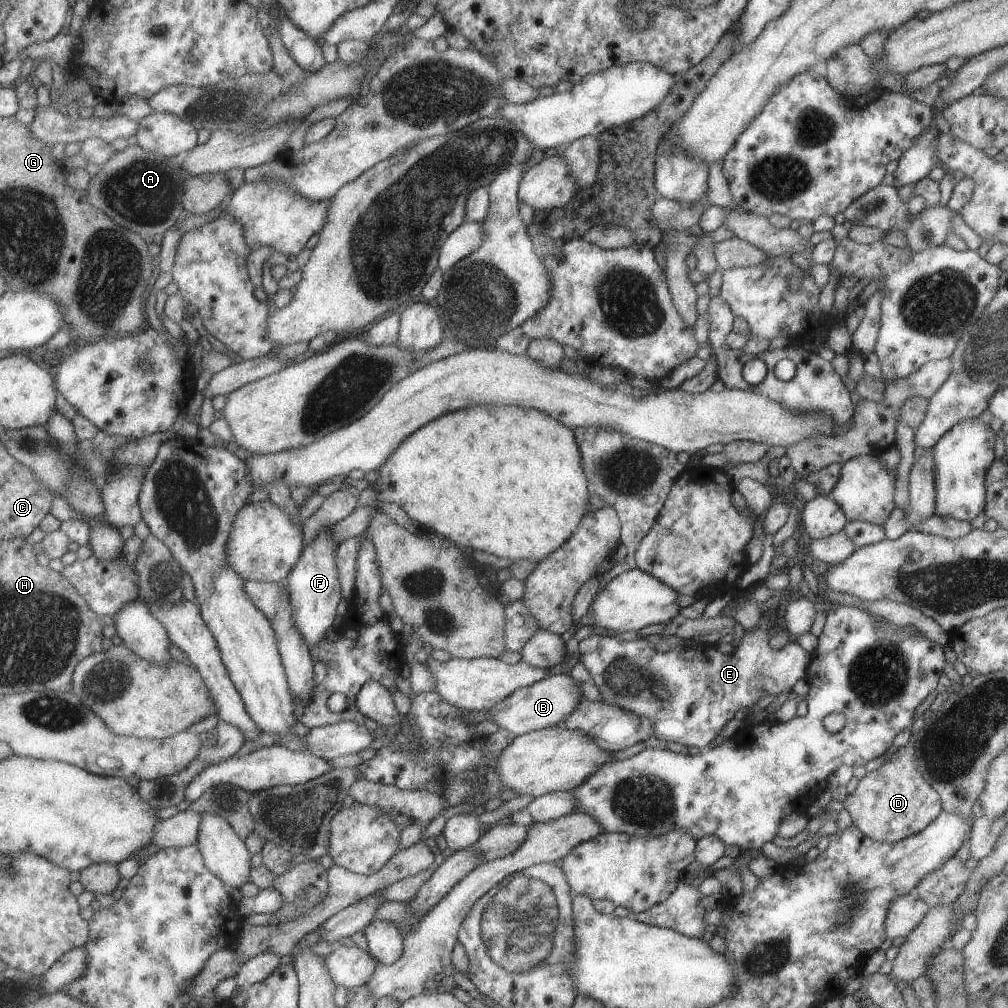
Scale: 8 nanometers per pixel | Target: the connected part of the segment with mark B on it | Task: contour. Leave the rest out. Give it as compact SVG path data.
M556 671L550 678L533 684L532 686L521 688L500 704L494 706L494 710L489 710L491 718L502 728L512 731L520 736L537 730L558 727L566 718L570 718L582 704L586 696L582 688L578 685L578 680L572 678L566 672Z

